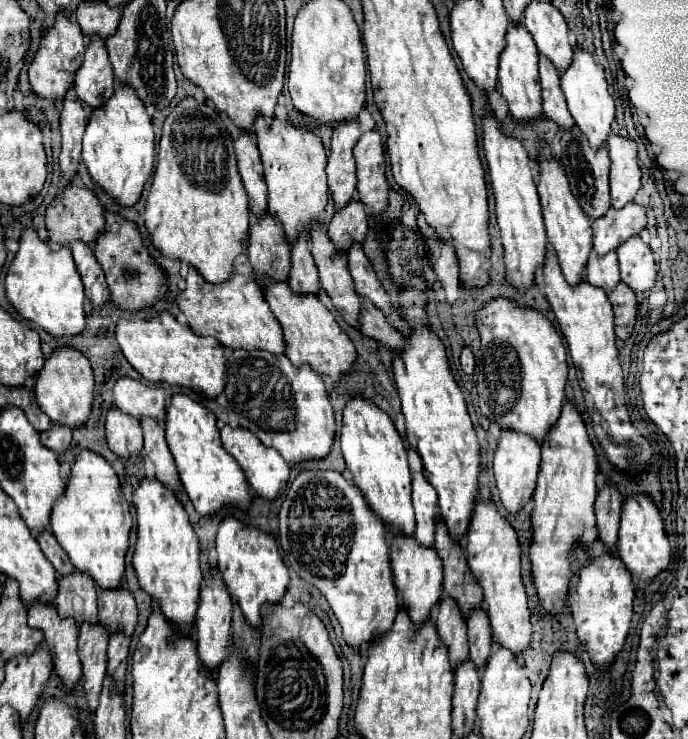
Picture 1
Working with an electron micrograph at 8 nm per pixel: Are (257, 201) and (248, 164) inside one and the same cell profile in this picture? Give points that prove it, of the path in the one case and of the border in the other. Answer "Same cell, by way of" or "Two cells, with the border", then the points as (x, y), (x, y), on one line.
Same cell, by way of (252, 181)

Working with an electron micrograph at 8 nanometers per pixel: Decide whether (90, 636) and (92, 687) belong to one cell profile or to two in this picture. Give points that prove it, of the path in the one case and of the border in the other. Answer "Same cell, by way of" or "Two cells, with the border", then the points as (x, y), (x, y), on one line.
Same cell, by way of (88, 666)

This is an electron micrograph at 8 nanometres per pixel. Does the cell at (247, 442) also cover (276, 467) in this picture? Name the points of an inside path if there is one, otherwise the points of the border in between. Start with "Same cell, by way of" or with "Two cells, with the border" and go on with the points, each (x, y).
Same cell, by way of (269, 460), (276, 463)

